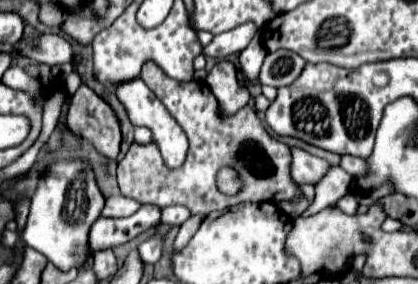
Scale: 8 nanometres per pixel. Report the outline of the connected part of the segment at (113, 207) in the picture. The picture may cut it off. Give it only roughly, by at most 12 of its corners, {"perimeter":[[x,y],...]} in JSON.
{"perimeter":[[124,195],[106,199],[104,217],[130,217],[140,203]]}

